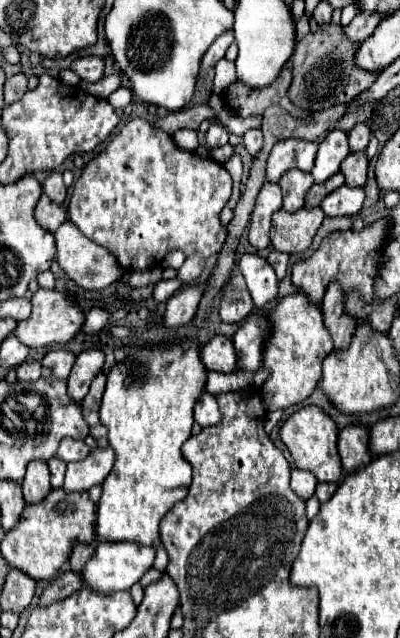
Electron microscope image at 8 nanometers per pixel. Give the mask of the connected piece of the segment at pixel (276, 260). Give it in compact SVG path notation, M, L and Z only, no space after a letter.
M271 250L269 256L267 256L267 262L273 266L277 278L283 280L283 276L285 276L285 272L287 272L287 264L289 264L289 254L285 254L285 252L277 252L277 250Z

